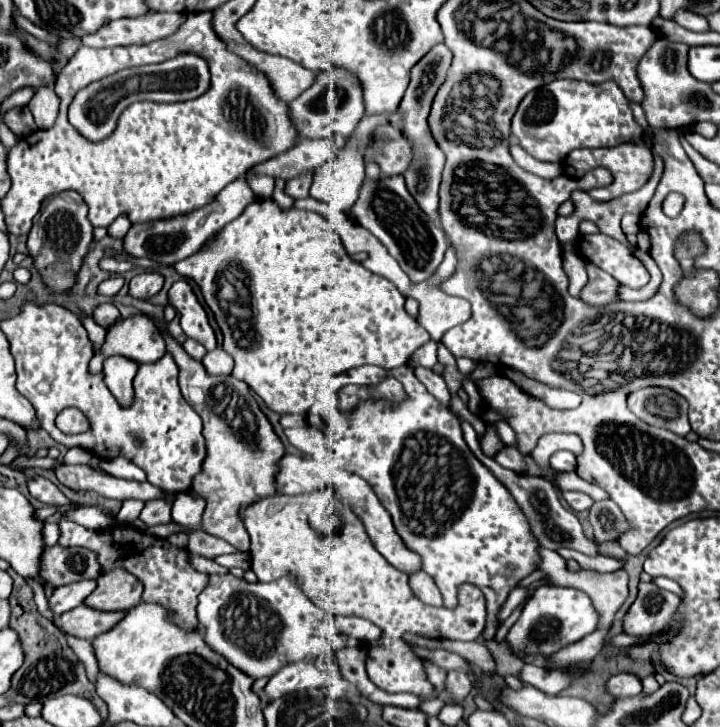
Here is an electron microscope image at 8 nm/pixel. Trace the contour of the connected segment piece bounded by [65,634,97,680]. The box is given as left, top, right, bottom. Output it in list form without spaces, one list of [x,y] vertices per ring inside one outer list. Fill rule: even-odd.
[[[65,634],[65,638],[67,638],[67,644],[73,648],[73,652],[85,664],[85,668],[89,672],[89,680],[95,680],[95,676],[97,676],[97,660],[95,660],[95,652],[93,652],[91,642],[87,642],[83,638],[73,638],[69,634]]]

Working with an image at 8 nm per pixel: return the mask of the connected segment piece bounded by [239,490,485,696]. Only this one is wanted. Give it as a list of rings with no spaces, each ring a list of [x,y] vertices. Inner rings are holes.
[[[327,490],[317,494],[301,494],[301,496],[265,496],[257,502],[251,502],[239,510],[239,516],[245,524],[245,530],[251,536],[251,570],[257,574],[259,582],[273,582],[283,576],[295,576],[299,588],[303,594],[319,608],[323,608],[327,614],[333,616],[361,616],[371,620],[383,630],[383,636],[379,638],[373,648],[369,648],[369,660],[367,660],[367,674],[373,684],[377,684],[385,692],[411,692],[417,696],[429,696],[433,688],[429,688],[429,682],[425,680],[423,664],[421,660],[411,652],[411,648],[405,644],[403,634],[419,634],[427,638],[449,638],[449,640],[477,640],[485,628],[485,598],[479,588],[473,588],[471,584],[463,584],[459,592],[459,604],[455,610],[449,608],[433,608],[423,604],[409,586],[409,576],[393,568],[373,546],[371,538],[365,532],[363,522],[341,502],[341,520],[329,516],[329,528],[317,530],[311,526],[311,514],[319,512],[315,506],[319,498],[329,496]]]

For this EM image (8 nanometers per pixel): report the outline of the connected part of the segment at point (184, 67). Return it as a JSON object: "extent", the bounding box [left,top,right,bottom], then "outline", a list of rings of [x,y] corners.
{"extent":[69,54,209,142],"outline":[[[181,54],[173,60],[165,60],[161,64],[153,66],[139,66],[139,68],[127,68],[119,70],[105,78],[105,88],[95,88],[97,92],[77,92],[77,96],[71,102],[69,120],[73,128],[87,138],[89,142],[99,142],[107,138],[121,116],[121,112],[139,100],[151,100],[151,102],[185,102],[201,96],[209,88],[209,68],[207,62],[197,54]]]}

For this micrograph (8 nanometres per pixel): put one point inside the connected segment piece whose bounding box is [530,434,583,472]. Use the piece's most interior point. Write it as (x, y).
(550, 443)

